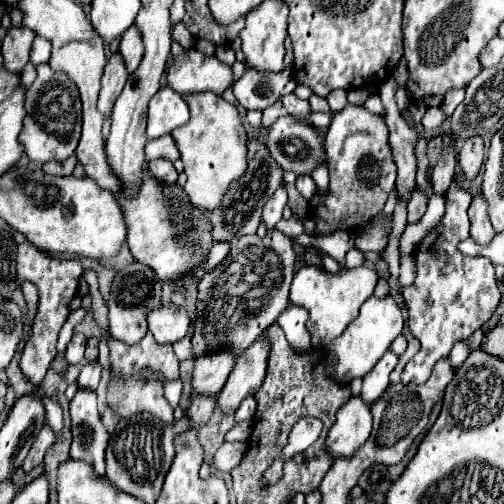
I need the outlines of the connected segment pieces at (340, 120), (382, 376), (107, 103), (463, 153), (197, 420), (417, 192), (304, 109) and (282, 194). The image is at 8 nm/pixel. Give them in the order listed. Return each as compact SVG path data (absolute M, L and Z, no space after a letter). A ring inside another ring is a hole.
M347 104L331 118L331 124L325 132L325 150L331 182L327 194L315 192L313 200L309 202L311 214L317 222L315 232L319 236L335 230L347 230L351 234L357 234L359 224L367 218L377 216L383 210L389 192L395 188L397 166L393 162L389 130L383 116L367 112L363 106Z
M389 350L375 366L369 374L365 374L363 378L363 390L361 396L367 404L373 404L389 386L389 374L393 372L393 368L397 366L397 356Z
M113 52L107 58L103 76L101 76L101 92L99 92L99 112L101 114L111 114L113 104L115 104L117 96L121 94L127 78L129 78L129 74L127 74L121 54Z
M473 136L463 142L459 150L459 166L467 178L473 178L479 172L483 164L483 154L485 154L485 144L481 136Z
M195 396L195 400L191 400L189 414L187 414L191 428L205 424L211 418L211 412L213 412L213 400L203 400L203 396Z
M415 186L415 190L413 190L413 194L411 194L411 198L409 198L409 212L407 212L407 222L409 224L415 224L415 222L419 222L419 218L423 216L423 212L425 212L425 208L427 208L427 194L419 188L419 186Z
M287 94L287 96L283 96L281 102L283 102L285 110L287 110L291 116L295 116L295 118L303 118L303 116L307 116L307 114L311 112L311 110L309 110L309 102L297 98L295 94Z
M279 186L277 192L275 192L275 194L269 198L269 202L265 204L263 216L261 216L263 224L265 224L269 230L275 228L275 224L281 220L281 212L283 212L285 204L287 204L287 188L285 188L285 186Z

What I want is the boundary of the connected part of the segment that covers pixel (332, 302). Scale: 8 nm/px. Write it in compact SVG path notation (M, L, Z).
M303 266L293 278L289 302L309 310L307 330L311 332L313 346L323 348L331 344L331 340L335 340L347 328L347 324L357 318L359 308L373 294L375 284L377 284L377 274L365 266L341 268L337 274L331 274L321 266Z

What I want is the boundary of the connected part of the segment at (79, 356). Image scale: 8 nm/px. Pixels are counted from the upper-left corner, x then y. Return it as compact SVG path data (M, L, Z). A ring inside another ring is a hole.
M75 332L75 334L73 334L71 342L67 344L67 352L65 352L65 356L67 356L67 362L69 362L69 364L79 364L79 362L83 360L85 342L87 342L87 338L85 338L81 332Z

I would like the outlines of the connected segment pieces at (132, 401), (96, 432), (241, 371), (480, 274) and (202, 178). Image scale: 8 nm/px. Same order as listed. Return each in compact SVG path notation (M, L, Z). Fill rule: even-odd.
M147 332L145 338L133 346L127 346L119 340L109 340L109 360L111 360L111 380L107 384L107 404L109 408L125 420L127 416L149 412L151 416L159 418L165 424L171 424L173 418L173 408L167 404L163 396L163 386L165 380L173 382L179 380L179 360L175 358L171 344L157 344L153 340L153 334ZM145 372L149 372L145 376Z
M79 388L71 400L73 444L71 458L91 464L99 474L105 474L105 448L109 434L101 424L95 392Z
M263 336L247 348L247 352L241 352L237 356L235 368L229 374L229 380L225 382L223 390L219 392L219 406L225 412L233 412L239 408L241 400L247 396L253 396L261 384L263 376L267 372L267 340Z
M453 180L443 198L445 214L439 224L429 230L427 238L431 240L421 240L419 248L413 252L417 278L413 286L403 288L403 298L409 306L409 328L421 342L421 350L407 362L401 374L403 384L423 384L431 376L437 360L447 356L457 340L469 338L491 318L501 298L493 264L487 258L467 258L457 248L459 242L469 238L467 208L471 204L471 192Z
M201 92L189 94L185 100L191 110L191 120L183 128L175 128L175 132L171 132L185 164L185 192L193 206L215 210L219 208L231 182L241 178L243 170L247 168L247 134L237 108L225 102L221 96Z

